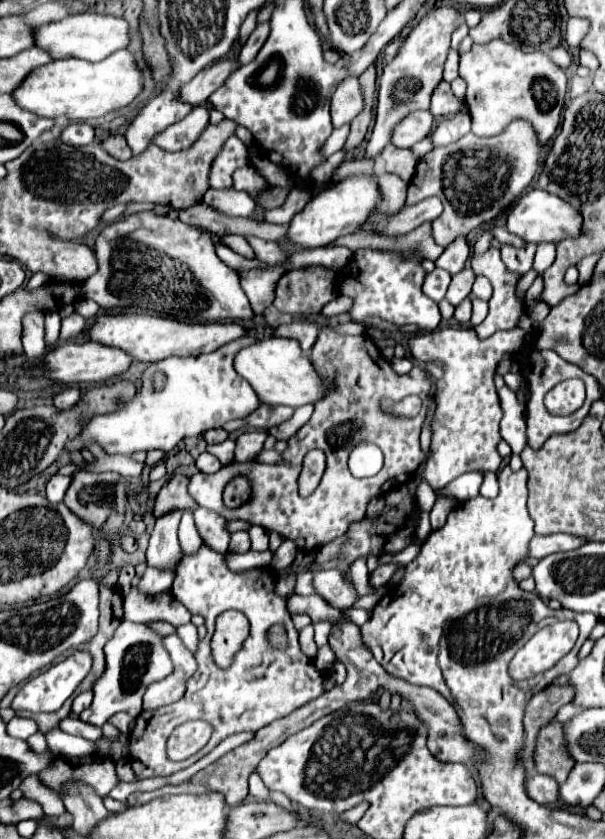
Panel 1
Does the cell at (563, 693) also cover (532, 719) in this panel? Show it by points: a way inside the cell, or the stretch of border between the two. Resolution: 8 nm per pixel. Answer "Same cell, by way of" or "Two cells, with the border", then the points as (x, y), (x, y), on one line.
Same cell, by way of (550, 708)

